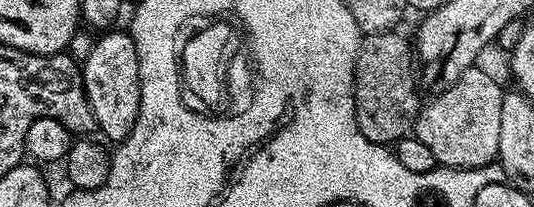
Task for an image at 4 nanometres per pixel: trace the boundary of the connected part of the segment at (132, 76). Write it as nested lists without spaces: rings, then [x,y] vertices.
[[[109,29],[103,32],[97,38],[100,40],[89,49],[88,56],[82,59],[84,92],[96,118],[99,134],[104,134],[105,140],[113,139],[116,145],[123,143],[130,129],[134,129],[140,104],[138,49],[134,49],[131,34],[127,30],[120,30]]]

